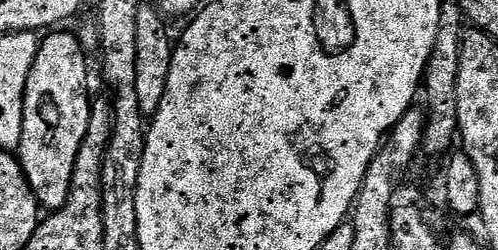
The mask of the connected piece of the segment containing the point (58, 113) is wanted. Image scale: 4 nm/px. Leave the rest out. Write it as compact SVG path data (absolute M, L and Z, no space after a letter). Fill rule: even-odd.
M60 31L47 32L47 37L41 38L38 54L30 68L26 91L22 95L22 137L18 140L16 150L31 192L38 198L39 206L46 208L47 205L50 211L61 210L67 204L65 201L70 197L70 184L74 181L74 164L78 161L78 152L82 149L82 140L90 125L90 101L86 98L86 61L82 58L82 49L72 34L56 32Z

